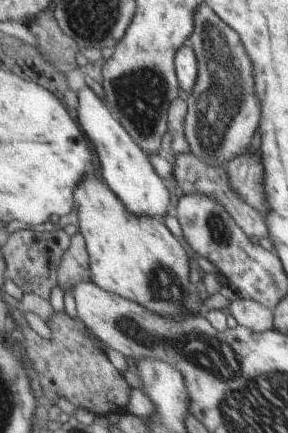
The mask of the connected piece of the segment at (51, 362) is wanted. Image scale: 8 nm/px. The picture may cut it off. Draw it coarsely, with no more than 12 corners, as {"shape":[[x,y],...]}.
{"shape":[[78,317],[25,349],[45,403],[128,413],[132,388]]}

